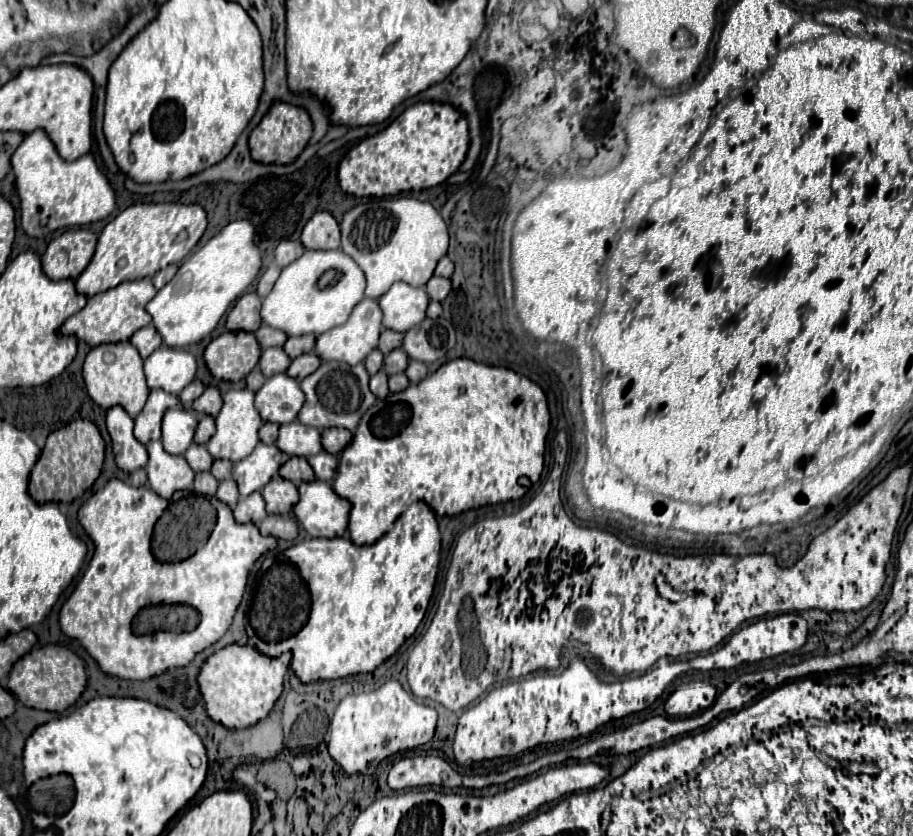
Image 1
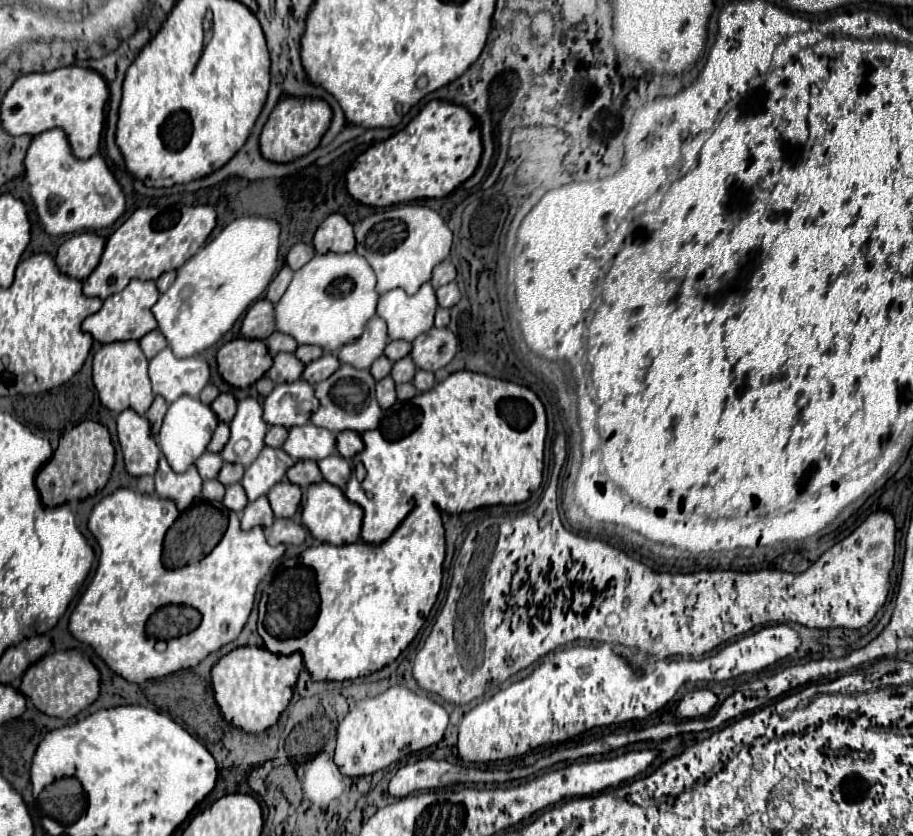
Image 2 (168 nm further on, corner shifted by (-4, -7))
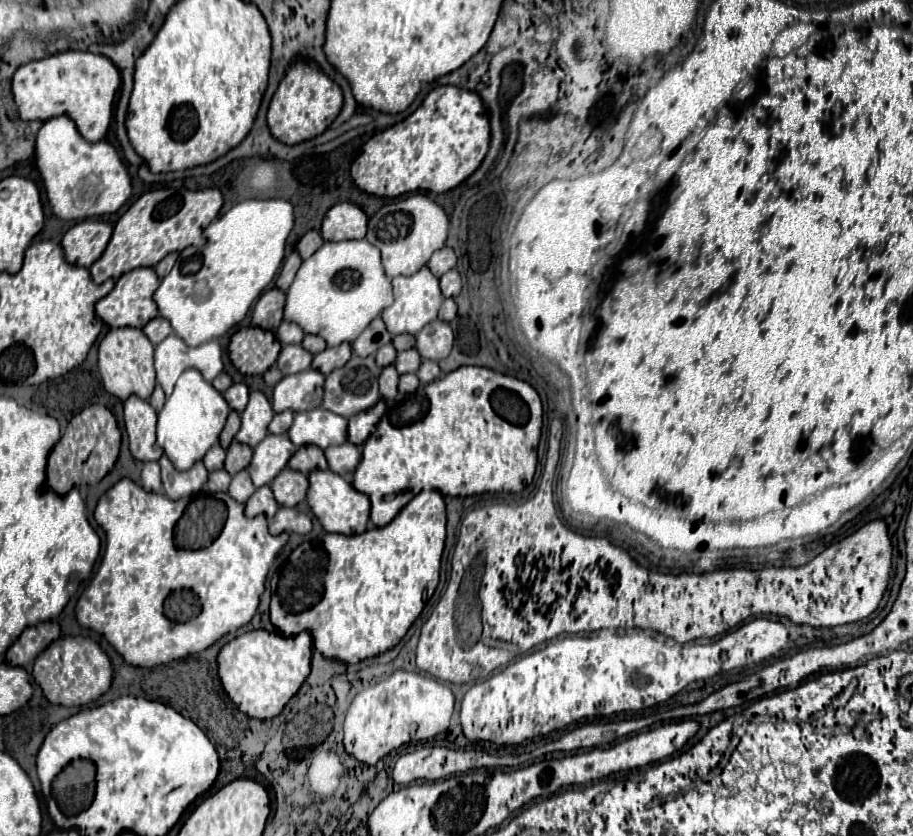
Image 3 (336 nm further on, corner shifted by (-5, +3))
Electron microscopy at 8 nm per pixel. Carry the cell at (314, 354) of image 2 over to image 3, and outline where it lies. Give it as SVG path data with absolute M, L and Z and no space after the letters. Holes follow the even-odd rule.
M307 335L305 339L303 339L303 343L301 343L309 353L321 353L325 347L327 347L327 343L325 343L325 339L321 339L319 335Z

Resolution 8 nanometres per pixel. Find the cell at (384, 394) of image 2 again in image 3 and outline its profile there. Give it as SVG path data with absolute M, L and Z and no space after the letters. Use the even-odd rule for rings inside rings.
M393 365L385 367L379 375L379 391L383 399L391 399L397 395L397 381L399 381L399 373Z

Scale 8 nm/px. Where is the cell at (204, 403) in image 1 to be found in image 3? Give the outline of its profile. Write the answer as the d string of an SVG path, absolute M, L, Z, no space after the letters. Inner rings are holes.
M233 383L225 393L223 393L225 401L229 401L229 407L237 413L241 413L249 401L249 389L243 383Z

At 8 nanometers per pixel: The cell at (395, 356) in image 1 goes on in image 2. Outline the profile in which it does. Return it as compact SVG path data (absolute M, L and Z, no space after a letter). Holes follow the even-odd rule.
M404 357L400 361L396 361L392 365L392 371L390 371L390 377L396 381L396 383L408 383L412 381L416 375L416 365L412 363L410 357Z

